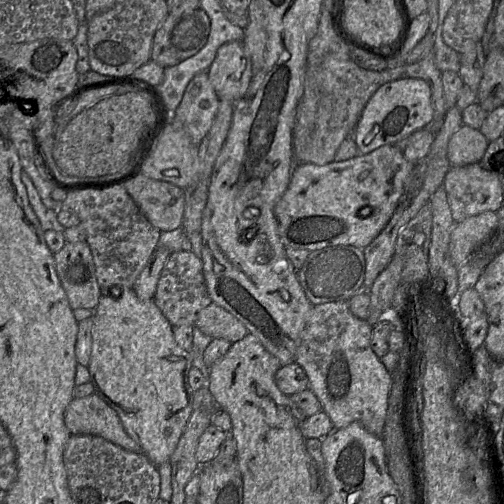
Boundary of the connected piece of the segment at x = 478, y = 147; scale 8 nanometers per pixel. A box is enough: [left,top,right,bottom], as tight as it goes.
[447,124,488,166]

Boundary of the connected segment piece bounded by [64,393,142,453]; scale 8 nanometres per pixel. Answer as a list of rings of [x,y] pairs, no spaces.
[[[96,393],[73,398],[65,409],[64,422],[71,435],[97,435],[128,451],[142,453],[125,431],[118,413]]]

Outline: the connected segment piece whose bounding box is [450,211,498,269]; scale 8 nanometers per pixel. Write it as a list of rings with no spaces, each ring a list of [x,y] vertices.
[[[486,211],[455,223],[450,236],[450,255],[454,265],[461,267],[470,255],[492,238],[498,228],[496,212]]]

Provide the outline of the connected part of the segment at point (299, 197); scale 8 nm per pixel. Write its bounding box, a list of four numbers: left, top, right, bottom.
[274,144,414,251]

